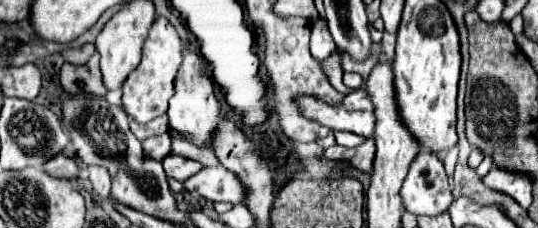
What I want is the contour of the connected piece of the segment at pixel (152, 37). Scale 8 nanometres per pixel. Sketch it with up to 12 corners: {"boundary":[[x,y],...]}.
{"boundary":[[158,16],[122,106],[146,124],[168,110],[182,42]]}

